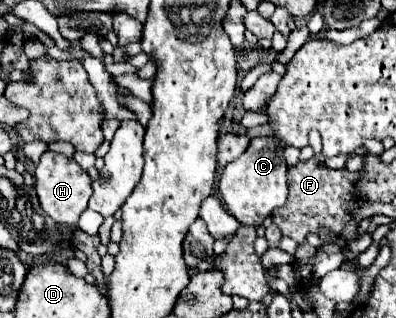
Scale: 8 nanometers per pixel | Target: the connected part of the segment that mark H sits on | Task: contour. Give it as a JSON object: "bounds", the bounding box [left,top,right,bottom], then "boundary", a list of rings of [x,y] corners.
{"bounds":[34,151,92,225],"boundary":[[[46,151],[36,165],[34,177],[36,177],[34,189],[44,213],[50,215],[60,225],[76,225],[82,211],[88,207],[88,199],[92,195],[92,187],[90,187],[92,181],[88,173],[74,159],[68,159],[60,153]]]}

